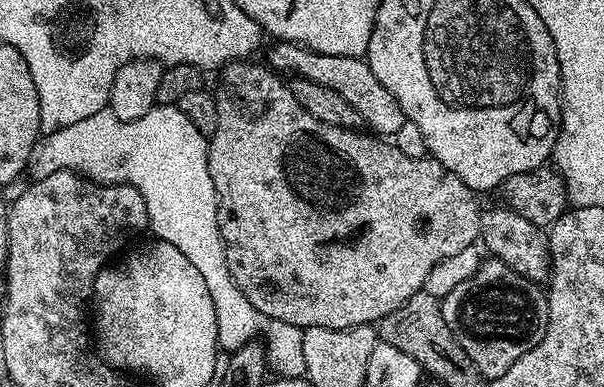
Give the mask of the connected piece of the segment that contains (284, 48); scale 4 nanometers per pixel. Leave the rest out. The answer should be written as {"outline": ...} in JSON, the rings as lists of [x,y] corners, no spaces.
{"outline":[[[277,41],[269,51],[268,66],[285,77],[309,79],[319,85],[327,85],[327,89],[335,89],[347,105],[351,105],[359,113],[362,124],[370,132],[381,137],[396,135],[399,125],[407,122],[403,109],[391,93],[387,93],[383,81],[371,73],[368,62],[361,57],[335,57],[327,53],[313,51],[310,47],[301,47],[297,43]]]}

